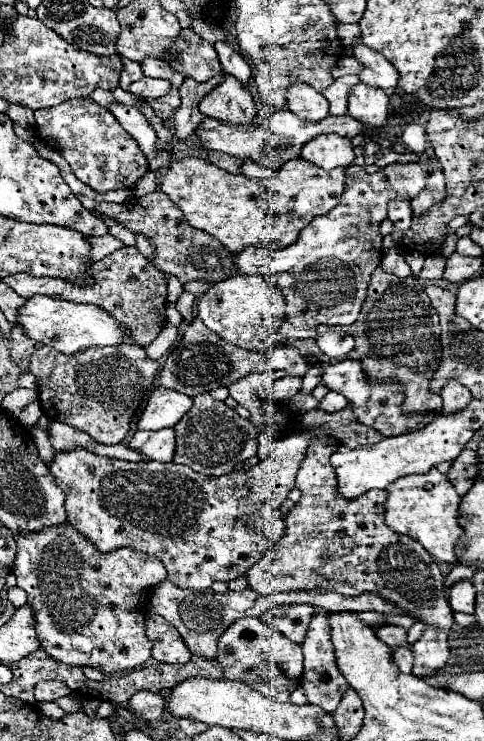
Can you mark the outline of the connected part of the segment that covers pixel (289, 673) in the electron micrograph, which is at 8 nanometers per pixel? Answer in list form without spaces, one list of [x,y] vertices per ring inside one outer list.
[[[258,617],[234,621],[218,641],[218,657],[216,659],[222,665],[224,679],[244,681],[246,685],[260,681],[260,683],[270,683],[276,691],[292,693],[294,689],[298,689],[300,679],[302,679],[302,649],[300,649],[300,645],[294,645],[292,641],[288,641],[276,629],[268,627]]]

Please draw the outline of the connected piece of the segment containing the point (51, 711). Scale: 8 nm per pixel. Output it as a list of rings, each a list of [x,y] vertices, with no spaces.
[[[38,703],[38,709],[42,711],[44,717],[50,717],[50,719],[62,719],[62,715],[66,715],[56,703]]]

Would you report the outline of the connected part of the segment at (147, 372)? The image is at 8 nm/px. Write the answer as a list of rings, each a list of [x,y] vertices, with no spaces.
[[[122,343],[116,347],[98,347],[98,349],[90,347],[90,349],[78,351],[76,355],[62,355],[56,349],[40,347],[32,355],[30,373],[34,373],[38,379],[40,407],[44,415],[48,415],[52,421],[60,421],[88,433],[98,443],[116,445],[116,443],[122,443],[124,437],[128,435],[132,417],[136,409],[142,407],[146,393],[154,383],[154,377],[158,373],[158,363],[146,355],[144,347],[134,343]]]

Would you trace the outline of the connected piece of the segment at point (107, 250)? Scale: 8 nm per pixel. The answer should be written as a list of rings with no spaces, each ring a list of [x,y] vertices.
[[[102,235],[102,237],[86,237],[92,245],[92,251],[90,251],[90,263],[96,263],[100,259],[104,259],[106,255],[114,253],[116,249],[122,249],[122,241],[118,241],[116,237],[112,235]]]

